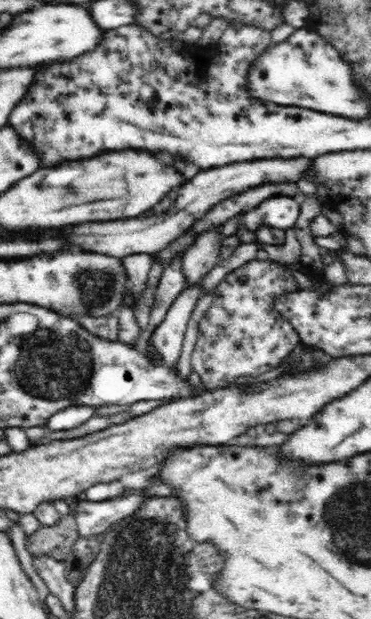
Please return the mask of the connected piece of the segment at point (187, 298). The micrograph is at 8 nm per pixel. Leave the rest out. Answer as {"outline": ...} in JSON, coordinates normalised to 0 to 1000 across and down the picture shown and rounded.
{"outline":[[[542,456],[504,462],[469,485],[445,514],[410,535],[399,551],[437,577],[434,588],[474,596],[488,570],[504,519],[526,499],[526,489],[542,478]]]}

